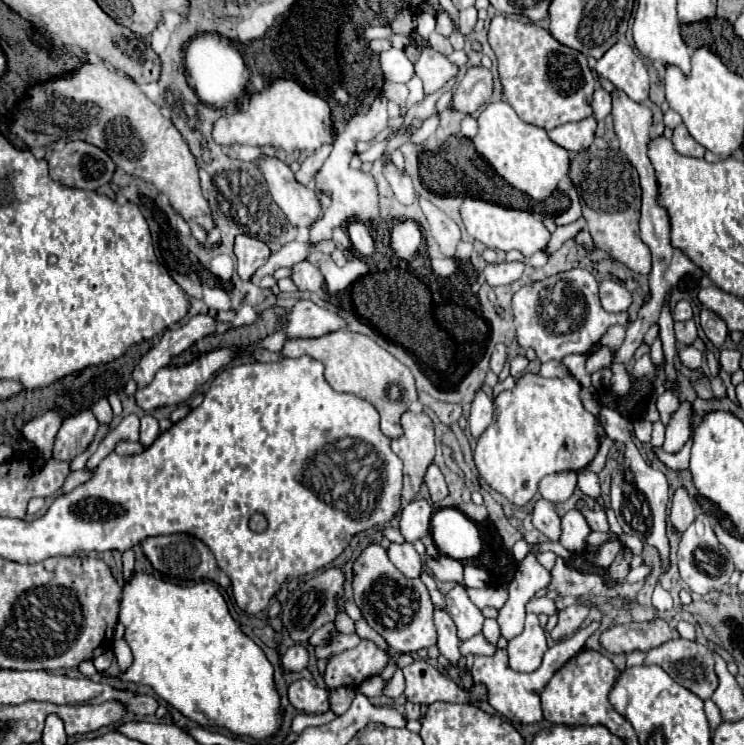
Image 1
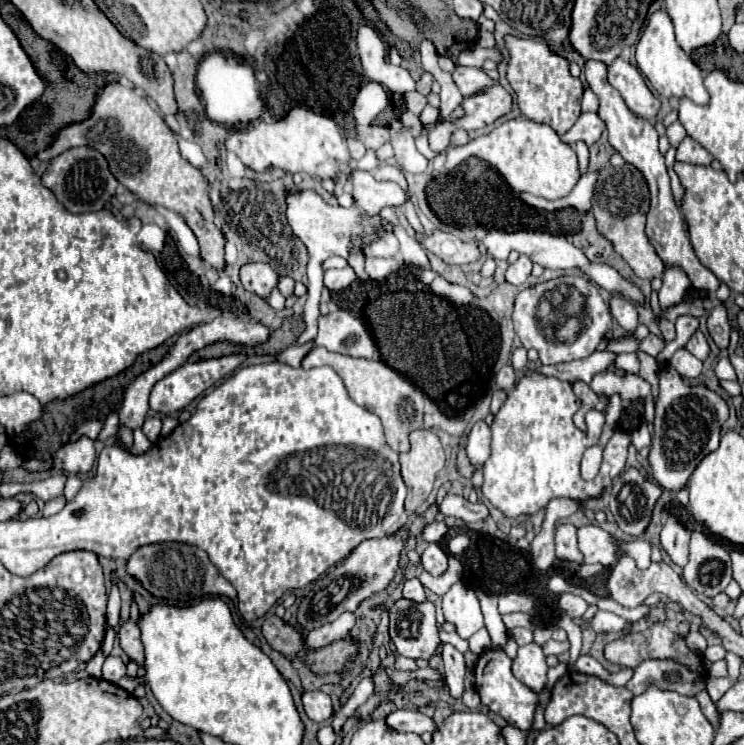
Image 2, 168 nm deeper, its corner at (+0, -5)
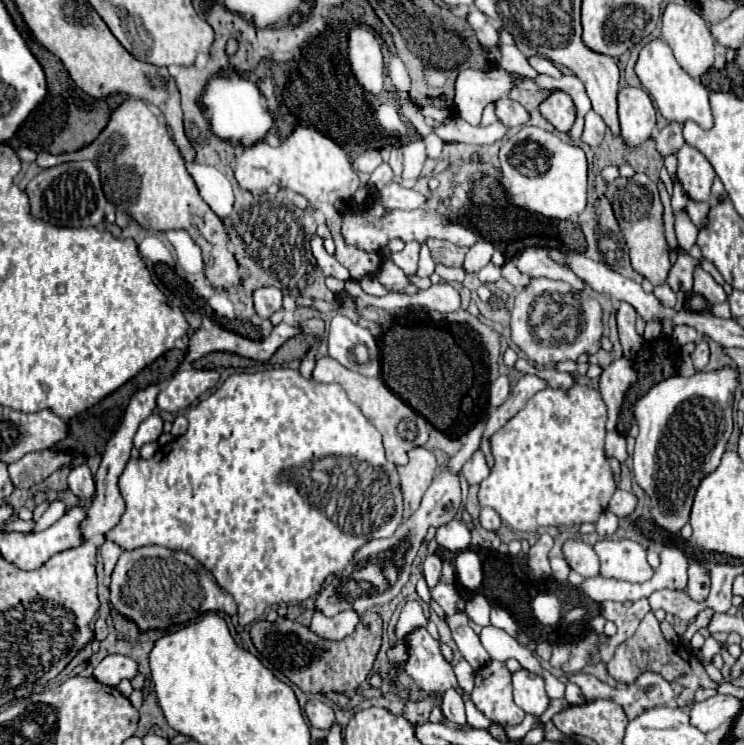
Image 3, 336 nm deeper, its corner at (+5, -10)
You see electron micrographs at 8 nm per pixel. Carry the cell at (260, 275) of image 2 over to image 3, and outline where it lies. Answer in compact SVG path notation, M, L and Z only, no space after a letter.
M260 287L254 291L254 307L260 317L270 317L282 307L282 291L276 287Z

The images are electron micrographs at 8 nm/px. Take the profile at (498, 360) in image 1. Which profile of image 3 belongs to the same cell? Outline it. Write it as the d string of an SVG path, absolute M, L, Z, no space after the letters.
M500 375L492 387L490 387L490 405L492 407L498 407L502 405L510 395L510 379L506 375Z

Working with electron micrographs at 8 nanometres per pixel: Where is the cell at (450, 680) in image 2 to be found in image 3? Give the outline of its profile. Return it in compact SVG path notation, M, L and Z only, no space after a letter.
M450 687L450 689L444 691L444 695L442 695L442 705L440 705L440 707L442 707L442 713L446 715L446 719L450 719L450 721L454 721L454 723L458 723L458 725L466 723L464 701L462 701L462 697L460 697L460 693L458 693L456 687Z

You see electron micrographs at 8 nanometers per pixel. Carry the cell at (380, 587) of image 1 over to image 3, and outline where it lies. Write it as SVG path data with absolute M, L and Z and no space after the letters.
M426 627L412 629L406 637L406 673L426 693L444 693L448 687L458 687L452 667L440 653L440 641L426 633Z

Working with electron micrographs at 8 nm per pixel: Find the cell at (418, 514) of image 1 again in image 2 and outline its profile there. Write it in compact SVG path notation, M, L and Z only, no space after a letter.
M431 522L431 524L427 524L425 526L425 530L423 530L423 538L427 540L427 542L439 542L447 532L449 532L451 528L445 524L445 522Z

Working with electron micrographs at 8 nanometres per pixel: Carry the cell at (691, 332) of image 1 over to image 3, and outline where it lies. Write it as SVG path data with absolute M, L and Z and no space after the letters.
M700 339L700 341L696 341L696 347L694 347L694 351L692 351L692 363L694 363L694 367L698 369L698 371L702 371L706 365L708 365L708 343L704 341L704 339Z

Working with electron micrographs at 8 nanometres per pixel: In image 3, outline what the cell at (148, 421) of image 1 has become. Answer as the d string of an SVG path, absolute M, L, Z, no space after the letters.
M152 413L148 419L144 419L134 435L134 447L140 449L144 443L150 443L150 441L156 441L162 433L162 419L158 413Z

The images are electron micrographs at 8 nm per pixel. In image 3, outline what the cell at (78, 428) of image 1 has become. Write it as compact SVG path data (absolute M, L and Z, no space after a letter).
M86 463L78 465L78 467L74 467L70 471L70 475L68 475L68 487L82 501L88 501L88 499L94 497L94 479L92 479L90 467Z

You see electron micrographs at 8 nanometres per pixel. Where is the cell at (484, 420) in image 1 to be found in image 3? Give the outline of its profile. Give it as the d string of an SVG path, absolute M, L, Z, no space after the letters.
M482 449L474 451L474 455L464 463L462 473L470 485L486 479L486 475L490 473L490 467L488 467L488 461L486 461L486 455L482 453Z

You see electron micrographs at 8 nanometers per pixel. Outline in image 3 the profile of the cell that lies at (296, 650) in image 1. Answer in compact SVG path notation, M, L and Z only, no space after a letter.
M342 611L338 615L334 615L334 617L314 613L310 629L322 639L340 641L340 639L344 639L346 635L350 635L354 631L354 627L358 625L358 619L360 617L358 617L356 611Z

